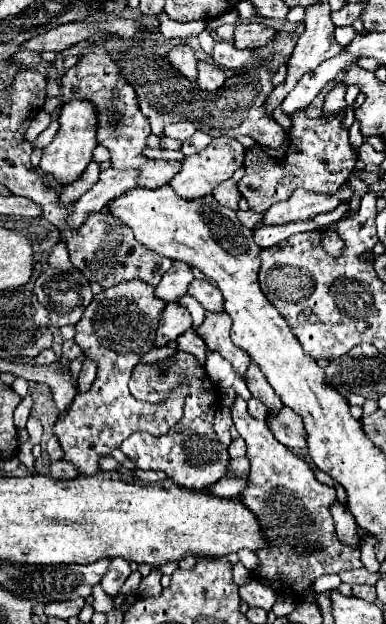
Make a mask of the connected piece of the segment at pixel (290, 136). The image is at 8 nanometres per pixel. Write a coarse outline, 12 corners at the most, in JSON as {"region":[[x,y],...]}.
{"region":[[346,85],[290,115],[284,147],[250,147],[238,181],[256,213],[298,187],[332,195],[358,153]]}

